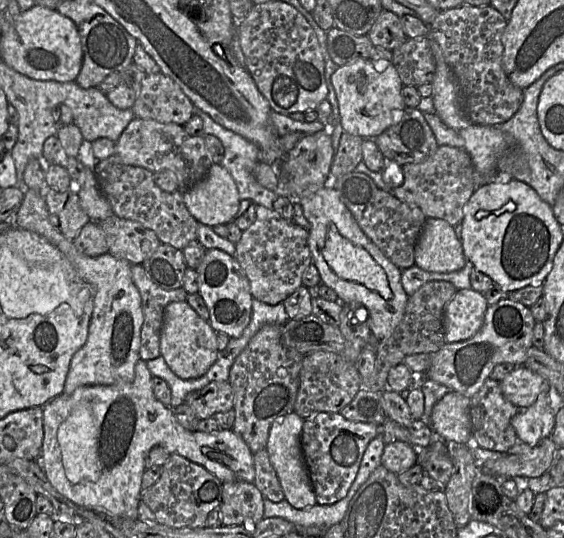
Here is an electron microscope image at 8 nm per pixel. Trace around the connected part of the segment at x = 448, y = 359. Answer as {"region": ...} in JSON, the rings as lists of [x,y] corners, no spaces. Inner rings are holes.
{"region":[[[511,296],[489,306],[484,316],[484,323],[474,337],[455,343],[446,342],[433,354],[426,378],[471,398],[490,378],[496,365],[511,363],[522,366],[525,363],[527,352],[533,346],[532,337],[536,322],[530,308]]]}

